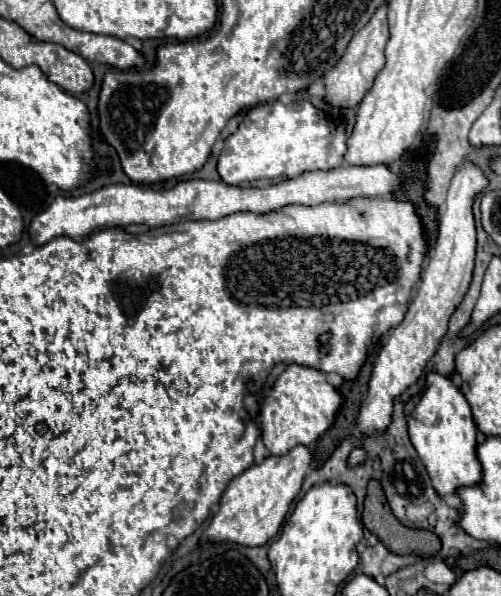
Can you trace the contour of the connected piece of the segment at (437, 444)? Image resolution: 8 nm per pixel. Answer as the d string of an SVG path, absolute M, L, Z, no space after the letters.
M430 371L420 397L405 404L404 415L410 441L422 463L426 463L426 471L438 495L454 493L462 485L480 483L482 467L476 457L476 425L472 421L470 405L448 377Z

